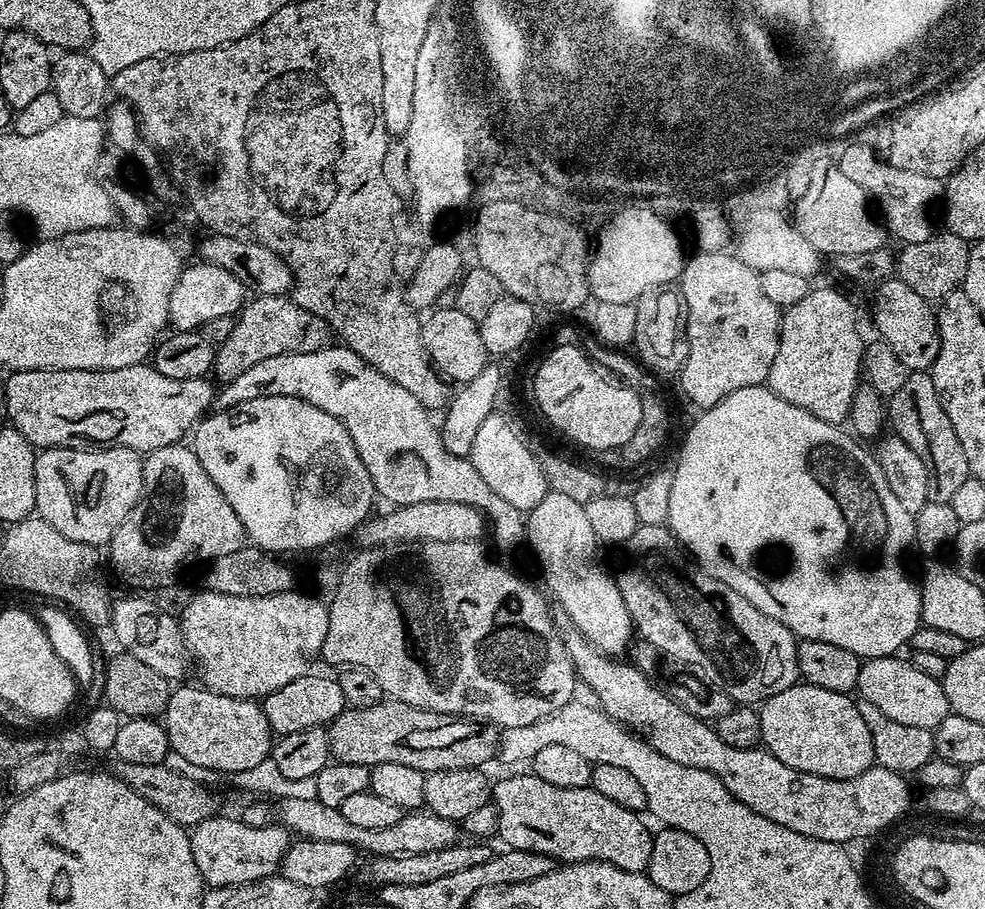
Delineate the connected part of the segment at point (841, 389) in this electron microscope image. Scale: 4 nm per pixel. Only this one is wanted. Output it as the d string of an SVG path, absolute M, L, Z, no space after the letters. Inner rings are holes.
M813 287L802 302L783 309L778 354L774 354L767 387L778 394L778 398L814 414L814 418L843 425L862 380L864 345L856 325L855 306L832 288Z

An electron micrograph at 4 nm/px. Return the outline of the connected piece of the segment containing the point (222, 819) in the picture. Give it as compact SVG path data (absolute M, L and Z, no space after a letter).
M223 814L211 816L210 819L195 825L191 829L190 839L193 860L198 866L200 877L204 880L205 885L214 888L225 888L231 884L249 884L255 880L261 880L273 875L277 871L280 859L284 856L284 851L288 849L290 843L289 833L279 826L254 829L251 826L244 825L238 818L232 817L231 820L230 817L223 816Z

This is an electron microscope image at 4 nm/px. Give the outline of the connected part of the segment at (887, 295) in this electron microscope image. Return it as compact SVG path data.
M898 278L885 280L883 284L875 289L876 292L876 309L873 310L872 316L876 319L876 328L879 339L885 340L890 346L890 350L894 350L894 354L898 354L898 359L902 361L902 366L906 366L909 372L922 372L931 369L932 363L938 358L938 350L940 349L940 327L936 325L937 313L934 311L933 305L922 298L922 294L914 294L914 290L910 290L910 286L906 286L906 282L902 282Z

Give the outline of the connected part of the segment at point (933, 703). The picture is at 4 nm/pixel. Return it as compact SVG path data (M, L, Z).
M899 655L874 656L865 659L860 666L856 692L859 699L874 702L886 718L894 718L894 722L902 722L902 726L918 726L919 728L935 728L950 715L948 699L941 681L922 674L911 659L900 660Z

